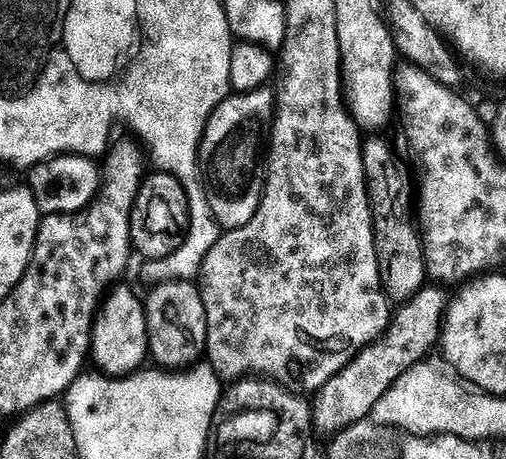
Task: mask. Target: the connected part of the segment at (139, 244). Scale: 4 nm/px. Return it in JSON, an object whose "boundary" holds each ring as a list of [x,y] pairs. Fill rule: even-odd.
{"boundary":[[[159,170],[145,175],[140,192],[132,207],[132,246],[141,257],[149,260],[167,260],[183,246],[192,224],[193,208],[179,176]]]}

